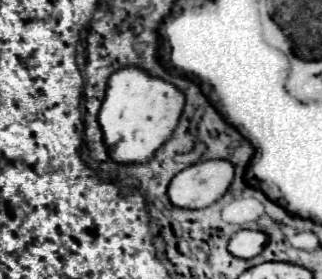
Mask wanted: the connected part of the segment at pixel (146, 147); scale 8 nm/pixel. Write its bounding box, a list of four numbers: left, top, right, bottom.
[98,68,184,164]

